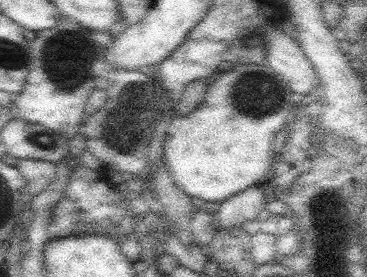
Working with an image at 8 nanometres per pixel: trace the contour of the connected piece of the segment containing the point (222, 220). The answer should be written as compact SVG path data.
M254 185L254 187L250 187L225 199L221 207L218 211L213 213L215 219L215 226L218 228L226 228L229 227L242 227L246 221L256 220L258 215L261 212L265 212L266 207L266 199L264 198L264 189L262 189L259 185Z

